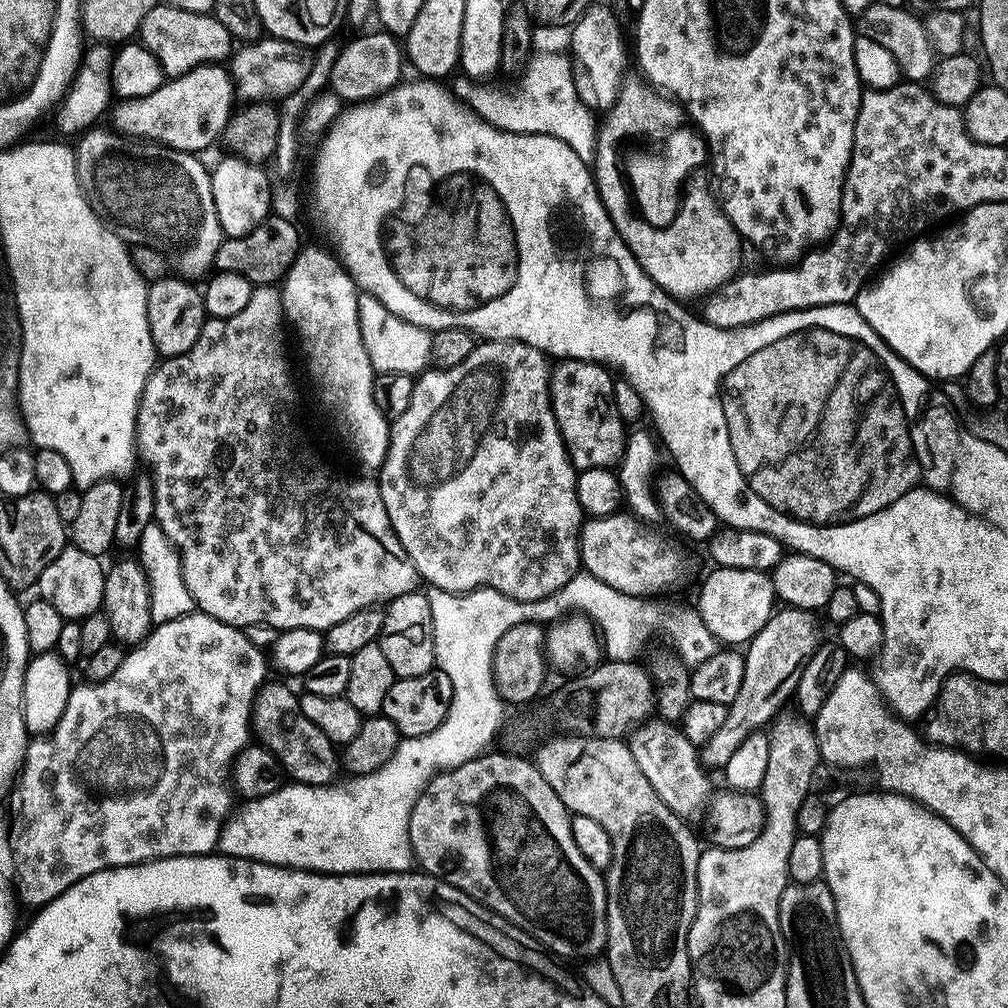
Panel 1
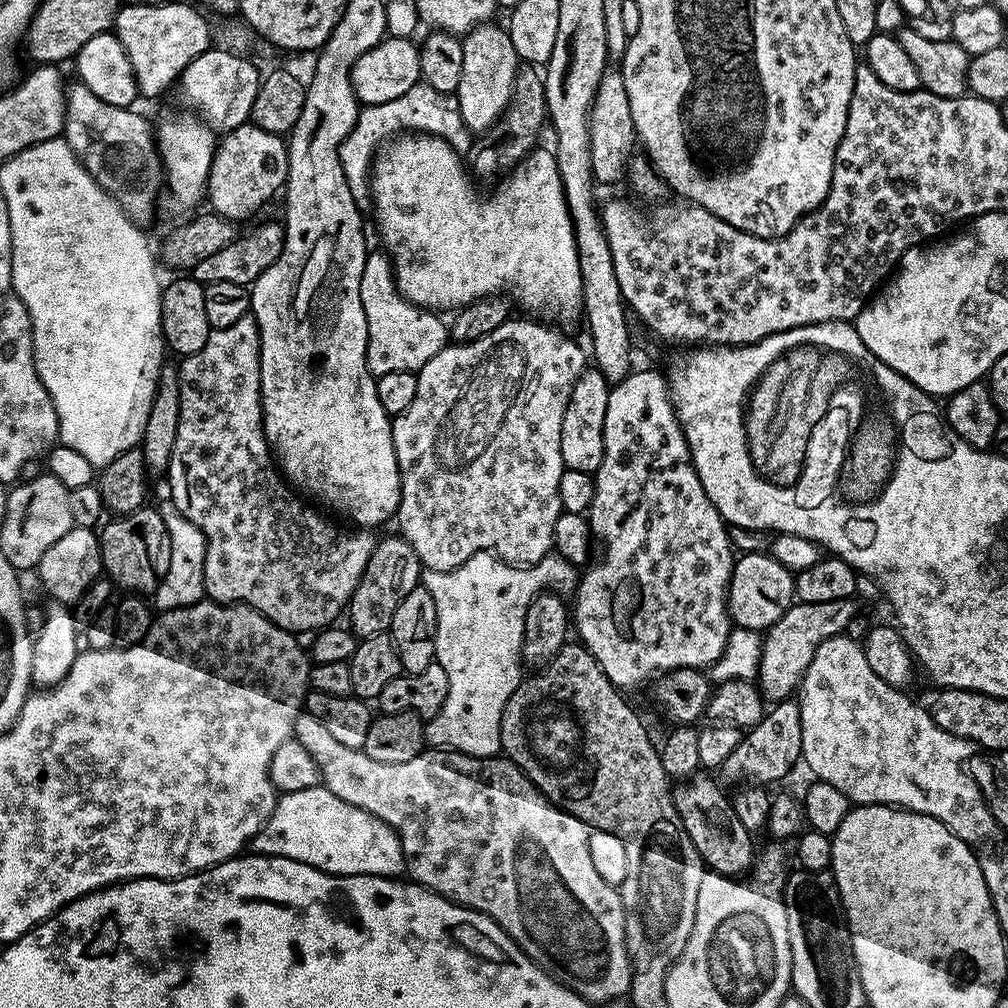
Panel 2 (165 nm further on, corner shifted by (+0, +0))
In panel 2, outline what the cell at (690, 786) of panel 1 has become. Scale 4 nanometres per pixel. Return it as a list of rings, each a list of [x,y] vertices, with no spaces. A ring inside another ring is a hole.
[[[696,776],[673,791],[678,818],[686,834],[690,834],[690,842],[694,842],[698,854],[711,871],[720,872],[723,876],[740,878],[753,867],[754,836],[746,830],[746,826],[742,826],[742,822],[738,822],[738,814],[732,808],[732,800],[728,796],[726,798],[717,781],[712,780]]]

